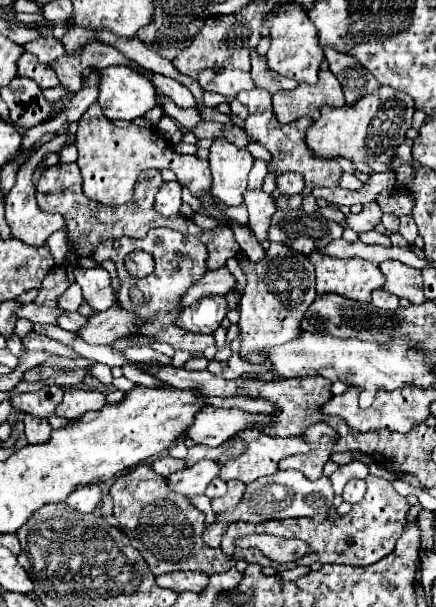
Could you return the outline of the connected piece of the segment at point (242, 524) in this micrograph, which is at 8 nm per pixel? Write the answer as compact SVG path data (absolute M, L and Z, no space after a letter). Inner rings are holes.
M368 475L365 479L367 484L366 495L362 501L354 503L350 513L346 515L312 515L312 517L298 517L298 519L272 519L266 523L246 523L246 521L234 521L226 527L222 535L222 551L236 559L236 545L234 539L238 535L246 533L268 533L278 537L298 537L310 545L308 557L300 561L300 565L312 565L312 563L340 563L340 565L358 565L366 567L382 557L390 555L394 551L394 545L398 537L404 531L406 515L410 511L410 503L406 497L398 495L391 483L378 477ZM348 539L354 539L352 545L348 545Z

